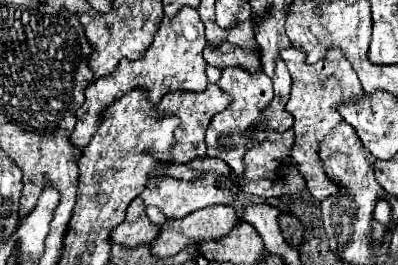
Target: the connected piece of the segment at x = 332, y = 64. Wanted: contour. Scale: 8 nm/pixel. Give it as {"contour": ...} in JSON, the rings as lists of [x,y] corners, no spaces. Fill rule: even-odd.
{"contour":[[[296,48],[282,50],[280,56],[286,62],[290,76],[292,76],[292,92],[290,92],[290,100],[286,104],[286,110],[294,116],[296,142],[290,150],[290,156],[298,162],[300,172],[306,178],[306,188],[310,190],[310,194],[318,202],[322,202],[322,198],[338,194],[340,190],[344,190],[344,186],[336,186],[326,176],[324,162],[320,158],[320,144],[334,126],[344,122],[344,118],[340,118],[340,112],[336,110],[336,106],[340,106],[340,102],[352,102],[352,98],[362,98],[364,90],[360,86],[356,72],[346,62],[346,58],[340,50],[330,50],[326,54],[326,58],[320,60],[318,64],[314,64],[314,66],[306,64],[304,52],[300,52]]]}

